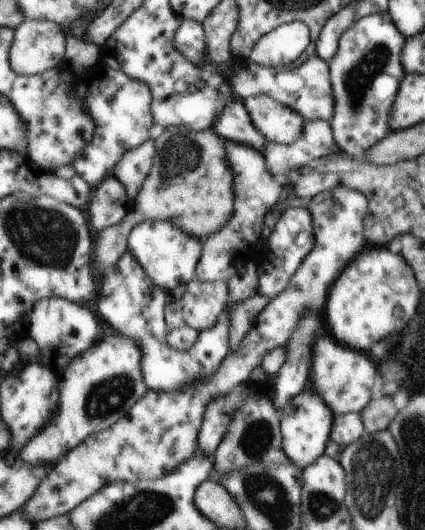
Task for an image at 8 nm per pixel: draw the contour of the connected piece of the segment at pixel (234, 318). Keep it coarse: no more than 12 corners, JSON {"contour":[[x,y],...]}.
{"contour":[[254,295],[228,306],[229,345],[236,352],[271,301]]}

